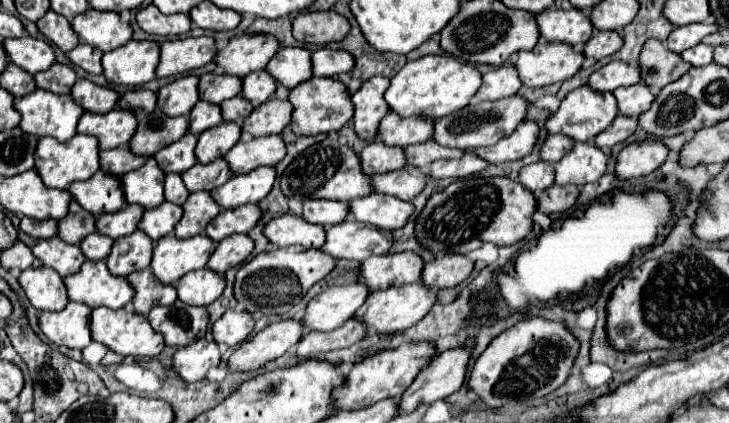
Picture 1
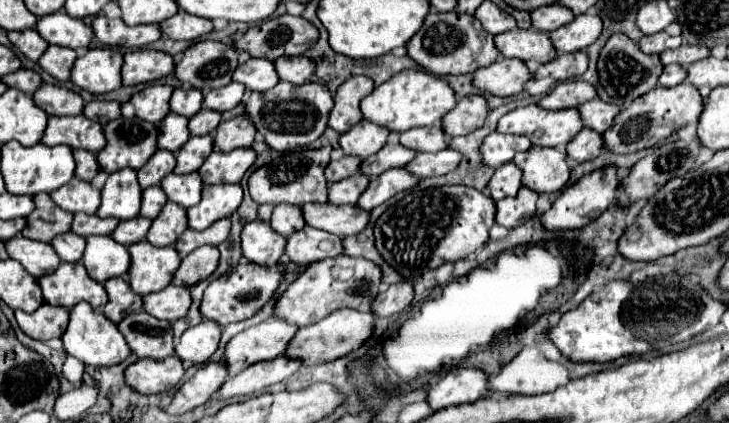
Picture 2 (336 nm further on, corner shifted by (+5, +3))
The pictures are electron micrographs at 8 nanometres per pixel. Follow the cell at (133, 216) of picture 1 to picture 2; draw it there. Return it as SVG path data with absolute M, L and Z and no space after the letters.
M77 213L75 219L73 219L71 231L77 233L77 235L81 235L81 237L89 237L89 235L111 235L117 225L119 225L119 219L115 219L115 217L101 219L99 215Z

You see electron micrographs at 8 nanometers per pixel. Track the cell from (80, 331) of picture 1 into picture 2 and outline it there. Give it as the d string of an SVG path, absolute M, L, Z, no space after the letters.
M43 303L35 313L15 311L15 319L21 331L33 339L59 339L65 333L65 325L69 325L69 309Z

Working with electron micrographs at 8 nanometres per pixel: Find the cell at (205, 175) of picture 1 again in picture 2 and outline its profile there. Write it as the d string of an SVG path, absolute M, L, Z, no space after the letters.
M169 173L163 181L161 187L167 195L169 201L183 205L183 207L193 207L199 203L201 199L201 189L203 189L203 181L201 175L195 173L187 173L187 175L177 175L177 173Z

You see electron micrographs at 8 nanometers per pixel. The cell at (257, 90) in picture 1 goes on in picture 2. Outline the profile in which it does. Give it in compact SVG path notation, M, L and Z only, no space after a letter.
M229 83L227 87L213 89L213 91L205 93L203 105L209 107L209 109L215 109L219 113L223 113L227 109L237 107L241 103L241 99L243 99L243 93L245 93L245 85L241 85L241 83Z

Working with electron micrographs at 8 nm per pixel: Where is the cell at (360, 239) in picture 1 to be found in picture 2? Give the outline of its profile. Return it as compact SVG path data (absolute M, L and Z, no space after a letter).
M305 225L301 231L287 239L287 257L295 265L311 265L325 257L337 257L343 253L343 239L321 229Z

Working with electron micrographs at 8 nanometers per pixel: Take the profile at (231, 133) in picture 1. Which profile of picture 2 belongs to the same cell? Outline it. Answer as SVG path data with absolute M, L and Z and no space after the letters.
M205 135L205 137L191 137L179 151L177 155L177 167L175 173L193 173L197 171L203 161L209 157L209 153L213 151L213 137Z

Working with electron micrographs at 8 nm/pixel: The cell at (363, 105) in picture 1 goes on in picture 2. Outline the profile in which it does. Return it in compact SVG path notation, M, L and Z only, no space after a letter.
M365 75L349 77L349 81L345 81L337 89L335 107L329 115L329 127L333 127L339 133L345 133L353 125L357 125L363 119L359 103L363 97L367 97L373 91L373 87L375 87L375 83Z

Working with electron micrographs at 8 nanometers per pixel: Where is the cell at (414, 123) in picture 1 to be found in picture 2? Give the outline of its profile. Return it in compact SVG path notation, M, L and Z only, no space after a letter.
M363 119L351 131L341 135L339 145L345 151L345 155L357 155L361 159L367 159L369 155L375 155L381 149L381 145L387 143L389 135L391 131L383 129L383 125Z

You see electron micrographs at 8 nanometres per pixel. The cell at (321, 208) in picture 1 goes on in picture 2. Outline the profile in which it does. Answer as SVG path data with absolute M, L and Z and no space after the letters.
M275 205L273 217L271 217L271 227L277 233L281 233L283 237L289 237L297 229L305 227L303 209L297 205Z

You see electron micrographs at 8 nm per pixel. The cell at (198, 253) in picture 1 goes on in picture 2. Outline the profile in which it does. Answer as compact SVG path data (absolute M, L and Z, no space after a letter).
M141 241L131 245L129 253L129 285L139 295L149 295L165 289L181 265L181 255L175 247L155 247L149 241Z

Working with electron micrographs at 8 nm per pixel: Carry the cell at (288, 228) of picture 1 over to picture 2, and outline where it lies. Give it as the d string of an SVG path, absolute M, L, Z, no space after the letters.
M255 219L241 233L243 257L259 265L275 265L285 253L285 237L281 237L267 221Z

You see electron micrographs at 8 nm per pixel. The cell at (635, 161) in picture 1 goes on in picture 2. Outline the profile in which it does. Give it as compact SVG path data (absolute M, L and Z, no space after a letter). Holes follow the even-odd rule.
M609 165L603 169L597 169L589 175L583 175L577 183L573 183L571 187L565 187L561 191L561 195L555 199L553 207L547 213L543 213L543 225L551 231L555 231L555 229L577 229L577 227L587 225L589 221L597 219L603 211L607 211L609 205L615 203L619 183L621 181L617 177L615 165ZM583 217L587 217L589 221L583 221Z

